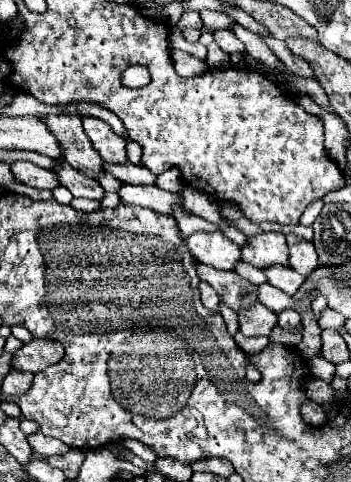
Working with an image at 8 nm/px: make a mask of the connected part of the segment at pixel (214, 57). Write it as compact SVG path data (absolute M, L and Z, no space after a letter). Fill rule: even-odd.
M212 42L208 46L208 58L206 58L206 64L210 68L228 68L230 66L230 56L226 52L220 52L220 48Z

